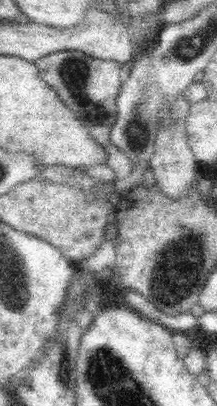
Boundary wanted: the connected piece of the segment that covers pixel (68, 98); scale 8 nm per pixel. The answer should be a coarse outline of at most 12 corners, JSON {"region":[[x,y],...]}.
{"region":[[76,51],[35,64],[103,149],[122,65]]}

